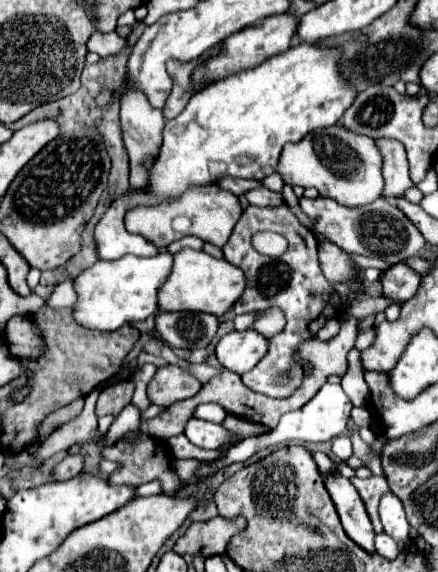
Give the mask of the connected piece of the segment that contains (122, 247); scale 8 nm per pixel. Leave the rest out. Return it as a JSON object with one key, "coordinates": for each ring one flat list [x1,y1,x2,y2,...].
{"coordinates":[[309,43,291,45,281,55,273,55,265,59,265,63,259,63,257,67,239,71,237,75,229,75,229,79,221,79,221,83,211,83,203,91,195,93,191,101,187,103,187,107,183,109,183,113,165,123,163,147,157,155,157,163,151,169,151,181,149,181,147,193,129,191,125,197,117,199,109,207,109,211,103,215,103,219,97,223,95,241,97,241,99,259,119,259,127,253,143,255,143,257,157,255,157,247,153,243,125,229,123,217,129,207,157,205,165,199,179,197,191,185,207,185,209,181,217,183,217,179,225,175,261,181,263,177,275,171,277,159,285,143,301,141,313,129,335,125,345,113,345,109,349,109,353,105,353,99,357,97,357,91,353,91,353,87,349,87,349,81,341,75,341,69,339,69,341,55,343,55,341,49,329,49,321,45,309,45]]}

